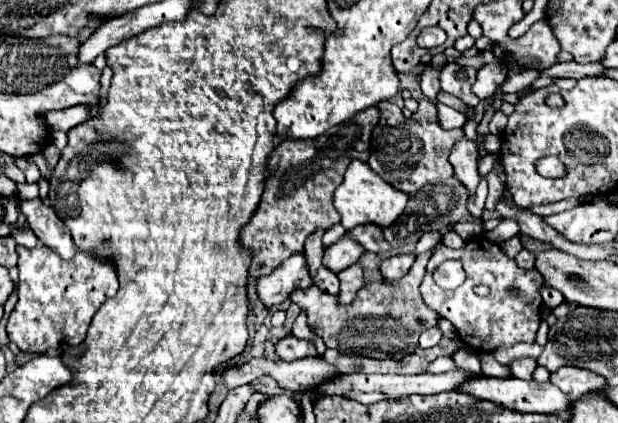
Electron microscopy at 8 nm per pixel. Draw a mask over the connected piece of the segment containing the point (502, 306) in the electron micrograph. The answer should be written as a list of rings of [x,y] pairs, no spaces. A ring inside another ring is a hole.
[[[473,238],[465,242],[461,250],[453,250],[447,246],[437,246],[435,254],[427,264],[427,274],[421,282],[421,296],[429,308],[439,312],[445,320],[449,320],[459,340],[473,352],[493,352],[499,346],[513,346],[517,342],[535,342],[537,328],[541,324],[541,296],[539,288],[543,278],[535,270],[519,268],[509,256],[501,252],[501,248],[487,238]],[[445,260],[463,262],[463,270],[467,272],[467,280],[457,290],[443,290],[433,282],[433,270]],[[485,284],[491,294],[479,298],[473,292],[473,286]]]

